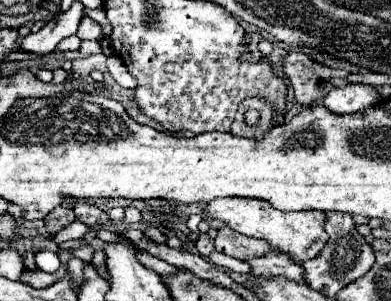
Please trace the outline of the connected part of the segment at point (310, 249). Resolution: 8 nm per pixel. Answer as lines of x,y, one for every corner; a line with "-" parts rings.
216,198
206,204
206,214
212,220
222,220
228,224
232,230
252,236
252,238
264,238
272,242
272,246
280,248
282,252
290,254
294,262
304,262
308,258
314,258
324,242
326,242
326,232
324,232
324,214
318,210
312,212
280,212
270,206
270,202
260,200
260,198

